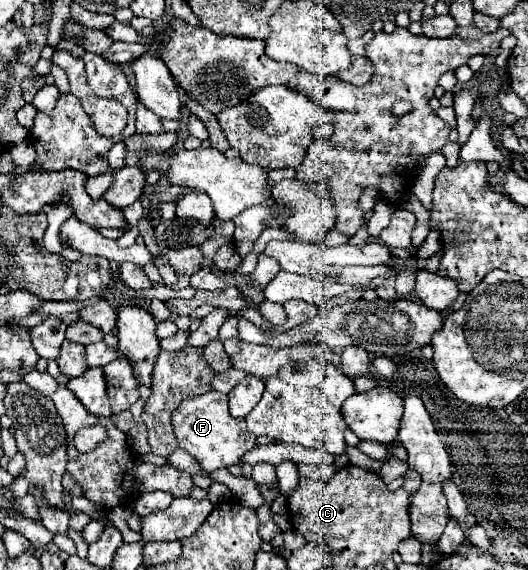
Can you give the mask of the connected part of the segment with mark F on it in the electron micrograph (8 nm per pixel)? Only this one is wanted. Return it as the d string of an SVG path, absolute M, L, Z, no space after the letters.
M209 390L199 396L185 398L179 408L173 412L173 434L177 438L177 446L189 452L201 466L203 472L213 472L219 468L229 468L239 464L243 454L257 446L257 438L249 436L245 418L233 418L227 406L227 394L217 390Z

